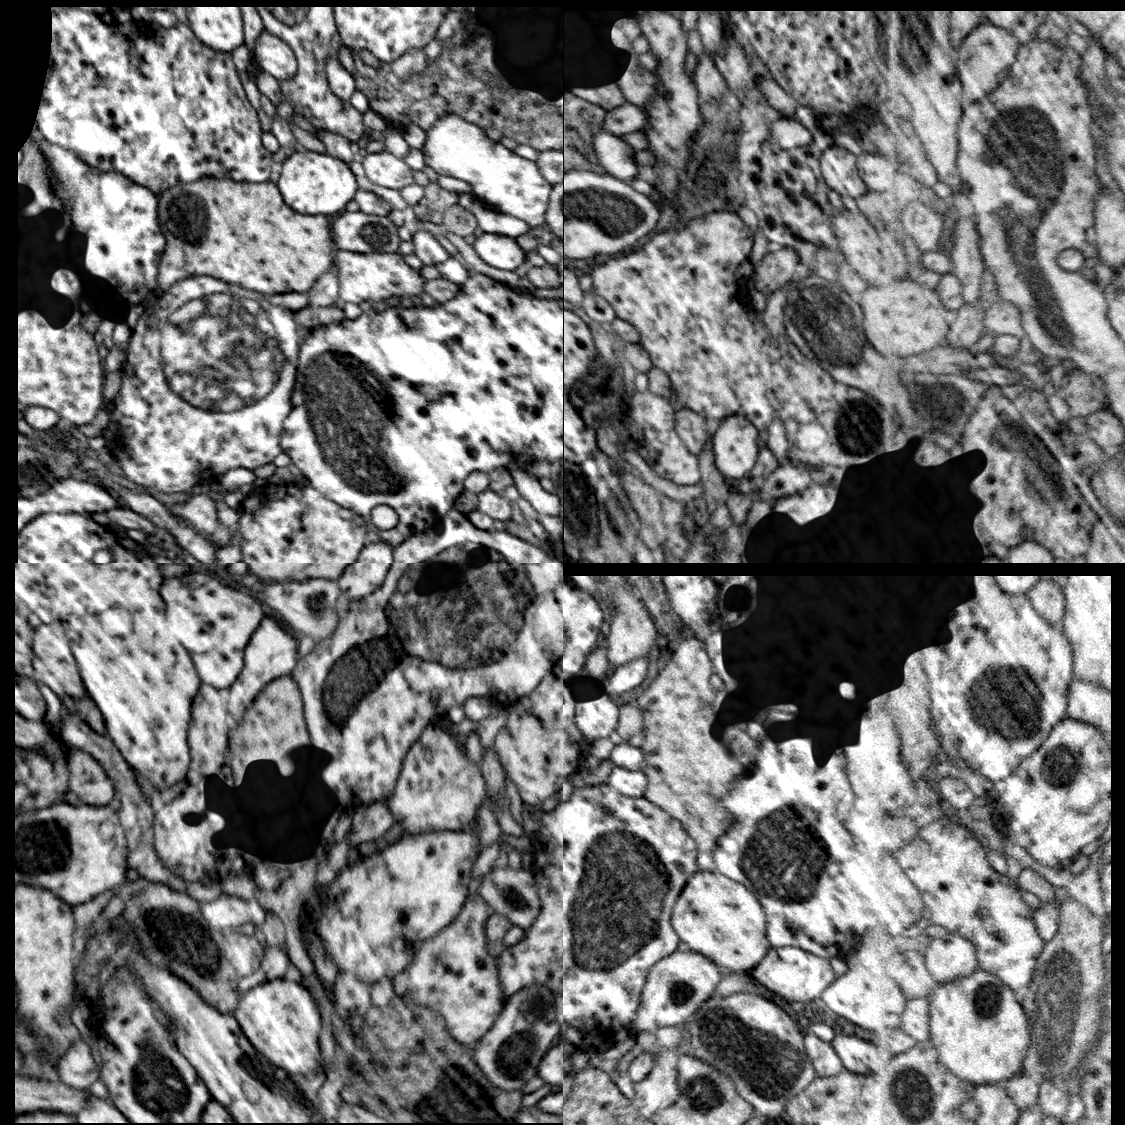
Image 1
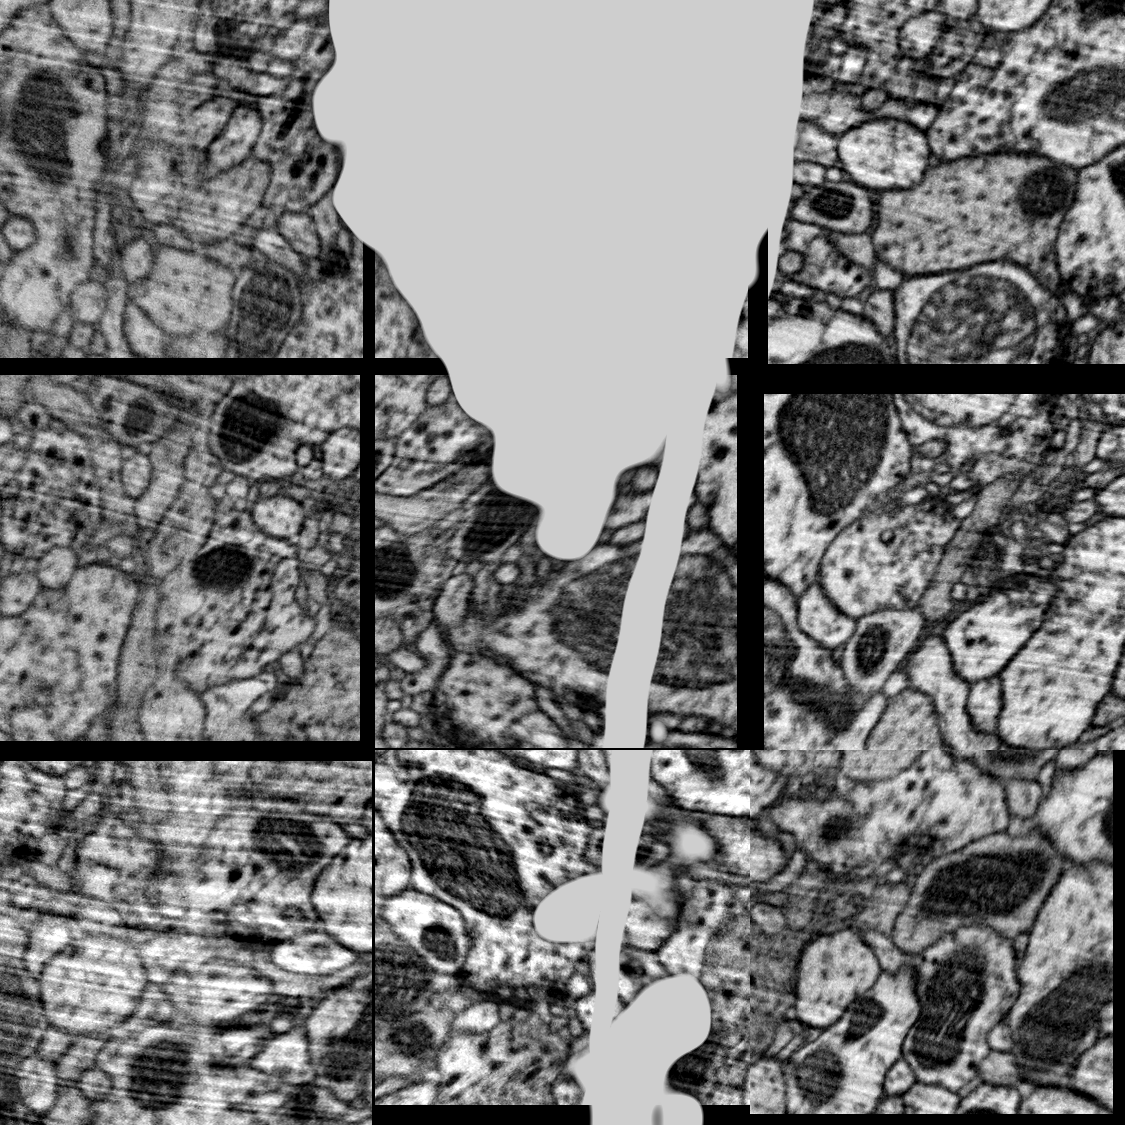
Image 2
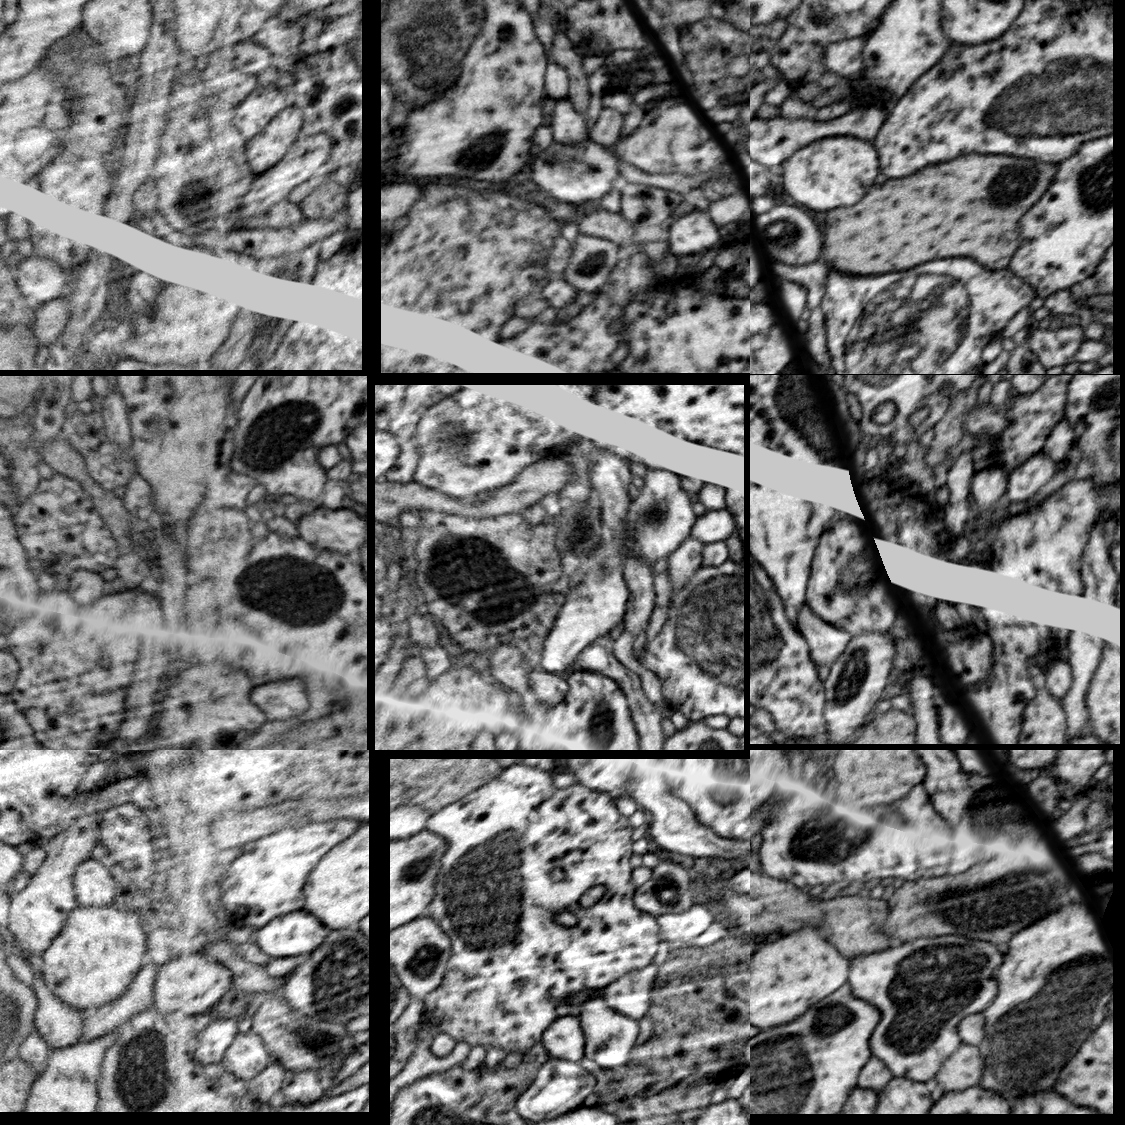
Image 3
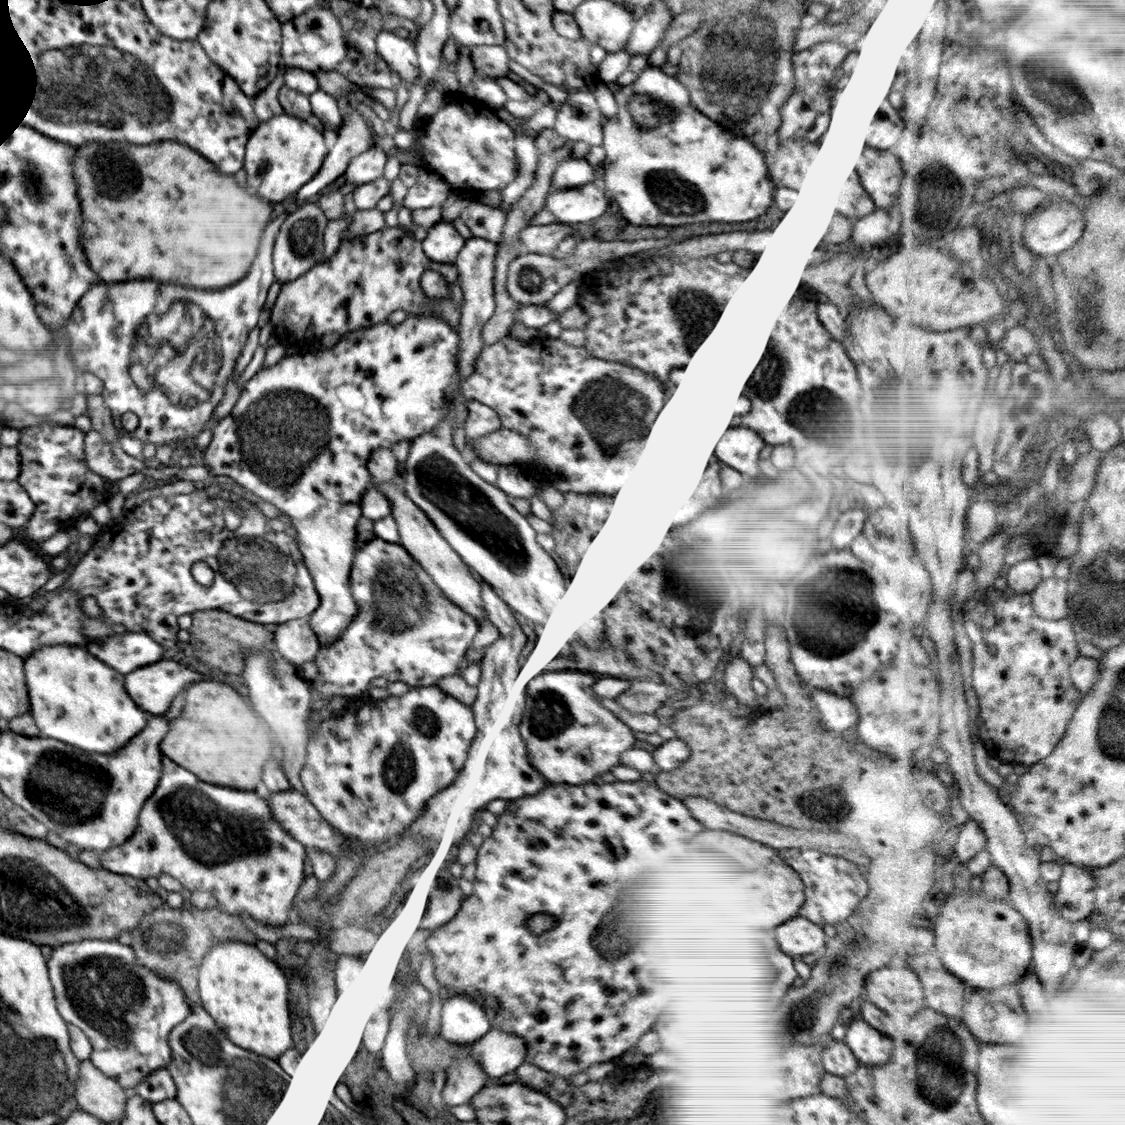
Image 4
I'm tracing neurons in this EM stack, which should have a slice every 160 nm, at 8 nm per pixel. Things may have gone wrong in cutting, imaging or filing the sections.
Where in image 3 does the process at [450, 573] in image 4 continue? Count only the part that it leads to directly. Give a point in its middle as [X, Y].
[687, 559]

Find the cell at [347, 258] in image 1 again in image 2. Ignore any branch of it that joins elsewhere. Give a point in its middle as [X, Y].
[826, 268]

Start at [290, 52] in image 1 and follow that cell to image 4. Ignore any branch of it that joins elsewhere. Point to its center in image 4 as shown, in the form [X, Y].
[315, 41]

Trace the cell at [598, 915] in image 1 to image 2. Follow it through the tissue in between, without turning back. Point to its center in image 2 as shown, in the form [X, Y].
[489, 836]

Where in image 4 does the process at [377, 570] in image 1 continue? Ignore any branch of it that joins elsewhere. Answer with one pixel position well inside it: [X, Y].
[296, 639]

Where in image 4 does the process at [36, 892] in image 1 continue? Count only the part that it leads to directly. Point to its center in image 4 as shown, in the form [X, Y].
[0, 1007]

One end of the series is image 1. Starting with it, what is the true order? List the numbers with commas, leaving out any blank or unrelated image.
1, 2, 3, 4

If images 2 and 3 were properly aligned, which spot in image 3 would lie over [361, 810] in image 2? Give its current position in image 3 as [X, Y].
[425, 819]

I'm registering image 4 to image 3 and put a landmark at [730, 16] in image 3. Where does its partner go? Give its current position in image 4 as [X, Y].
[399, 9]

